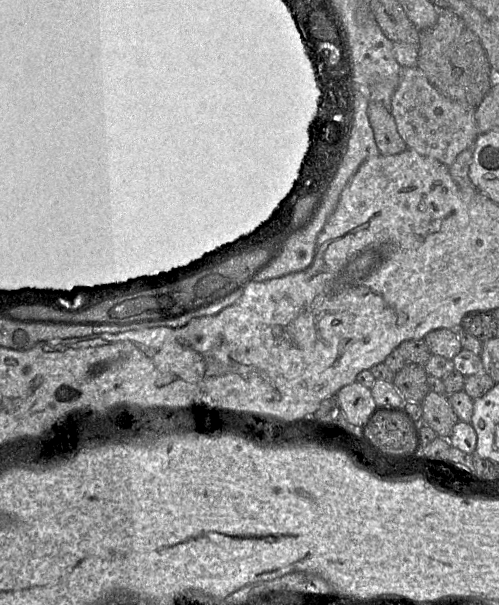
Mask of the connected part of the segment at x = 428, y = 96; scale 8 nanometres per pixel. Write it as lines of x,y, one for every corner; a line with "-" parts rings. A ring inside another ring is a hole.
403,67
393,99
393,115
399,134
408,148
451,166
457,156
474,145
477,138
476,107
451,100
440,93
418,67

